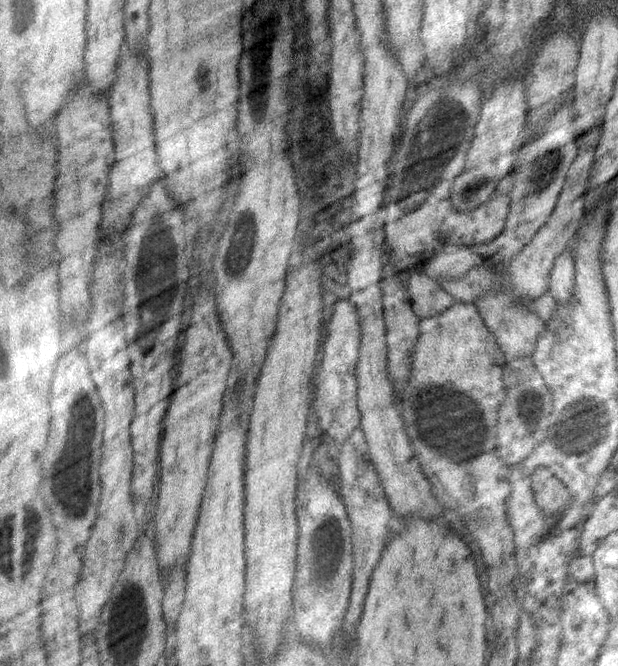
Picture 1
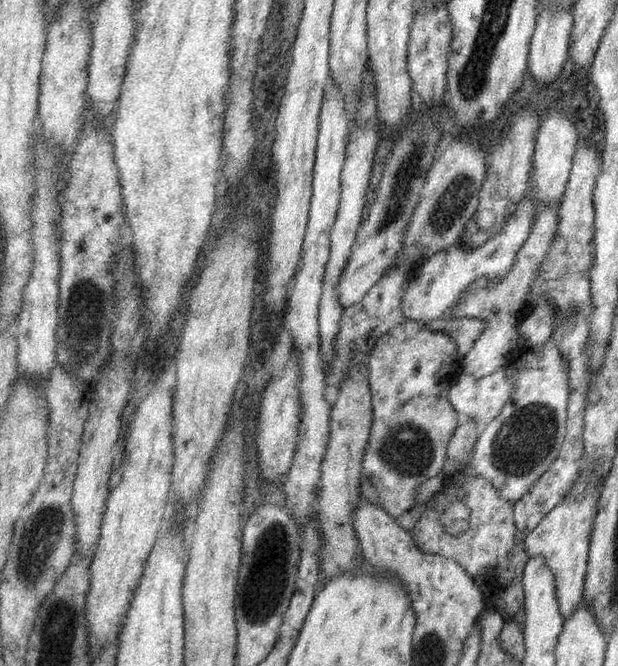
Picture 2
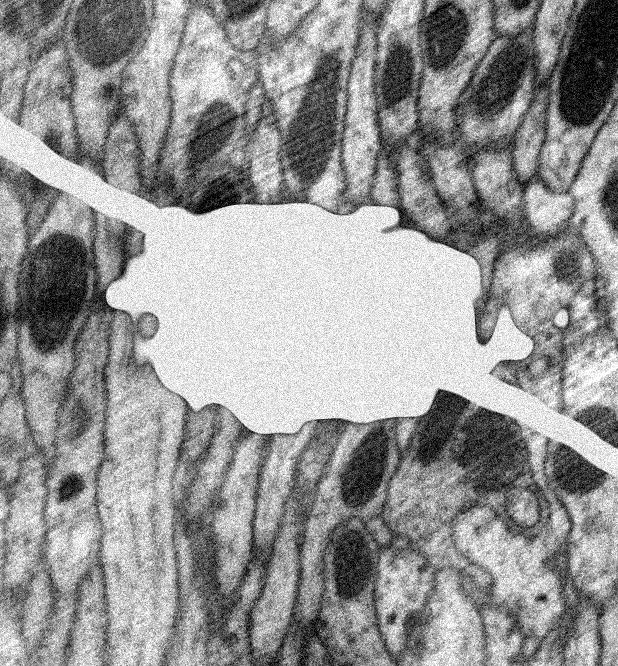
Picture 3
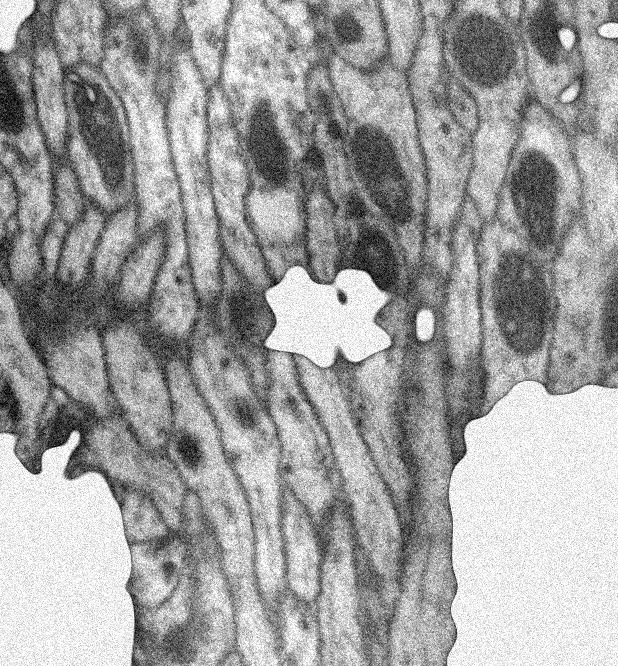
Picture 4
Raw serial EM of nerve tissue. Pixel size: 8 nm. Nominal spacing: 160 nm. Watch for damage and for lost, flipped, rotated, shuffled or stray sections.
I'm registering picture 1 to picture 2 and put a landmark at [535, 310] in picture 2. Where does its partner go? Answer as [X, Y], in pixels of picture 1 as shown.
[555, 308]

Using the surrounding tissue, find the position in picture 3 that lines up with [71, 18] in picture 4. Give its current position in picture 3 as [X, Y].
[517, 3]

